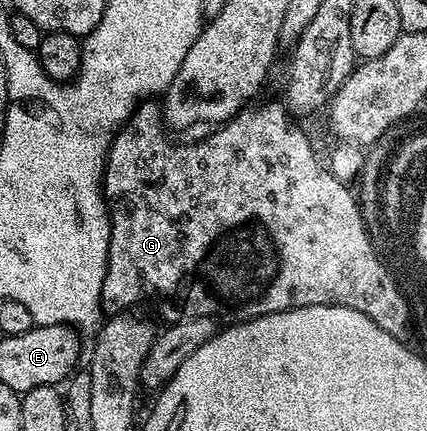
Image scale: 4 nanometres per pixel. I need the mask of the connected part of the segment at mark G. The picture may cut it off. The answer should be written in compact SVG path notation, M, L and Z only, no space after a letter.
M149 99L140 102L136 110L128 116L124 126L112 137L108 156L104 159L104 202L108 205L110 219L110 247L106 279L102 283L101 302L112 311L128 311L135 301L144 301L156 296L160 313L165 322L182 321L186 317L203 317L211 314L212 297L222 308L232 308L236 321L249 321L267 313L281 313L287 309L301 309L303 305L341 305L354 311L362 311L366 319L378 323L386 335L403 338L410 329L410 310L407 298L402 294L395 278L377 254L376 247L364 228L364 216L360 214L358 197L355 192L348 193L349 186L338 180L326 168L325 162L316 158L312 141L299 129L297 122L283 104L264 101L261 105L249 104L234 114L223 125L213 128L209 137L201 139L197 145L175 145L166 132L164 115L159 104Z

